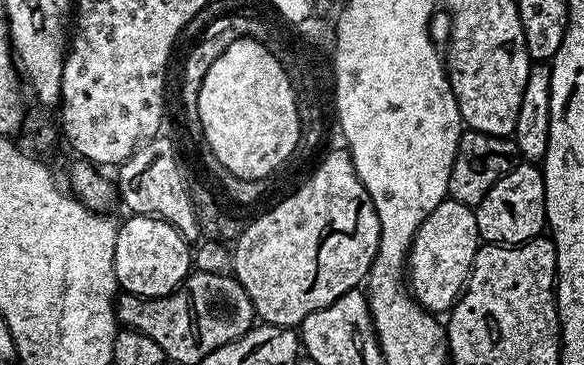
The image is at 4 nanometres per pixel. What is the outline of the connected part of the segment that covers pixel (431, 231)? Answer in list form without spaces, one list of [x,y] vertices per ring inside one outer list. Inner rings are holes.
[[[442,201],[440,207],[420,223],[420,229],[410,244],[408,289],[414,300],[435,315],[453,309],[454,302],[461,297],[466,282],[470,280],[470,268],[474,265],[479,244],[474,209],[459,201]]]

